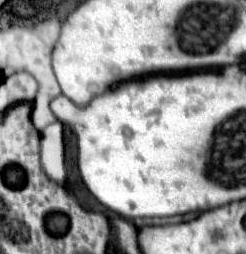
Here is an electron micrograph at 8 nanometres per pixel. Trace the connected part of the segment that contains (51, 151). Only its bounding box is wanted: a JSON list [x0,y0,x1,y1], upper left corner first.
[40,123,66,185]

